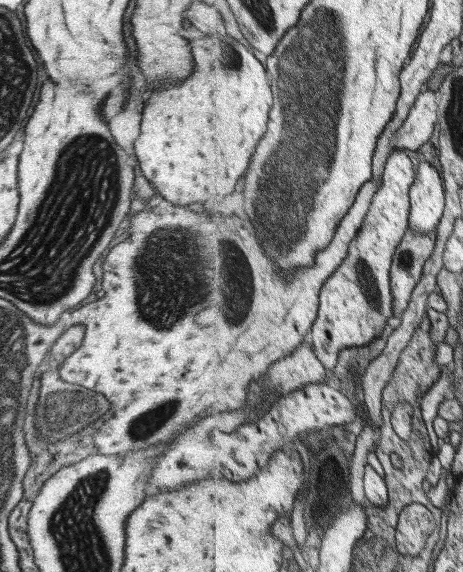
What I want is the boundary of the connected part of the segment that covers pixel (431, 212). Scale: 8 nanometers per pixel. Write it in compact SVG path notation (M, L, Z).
M427 161L419 167L419 177L411 190L411 228L418 232L439 230L447 212L447 187L443 174Z

